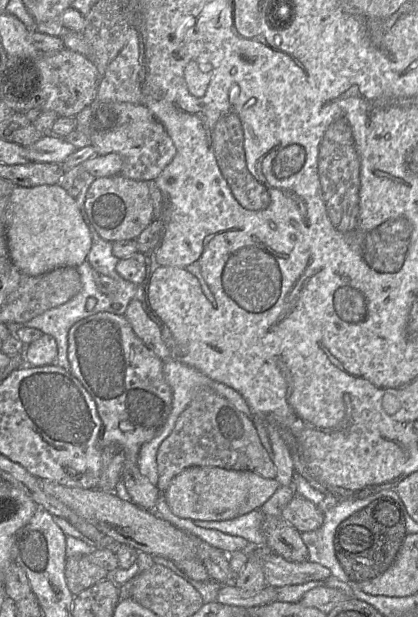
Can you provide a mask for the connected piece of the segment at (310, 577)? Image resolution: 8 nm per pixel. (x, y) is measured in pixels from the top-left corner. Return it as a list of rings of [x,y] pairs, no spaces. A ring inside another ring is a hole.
[[[273,553],[263,559],[263,572],[265,585],[273,587],[325,581],[332,576],[330,569],[316,562],[287,561]]]

